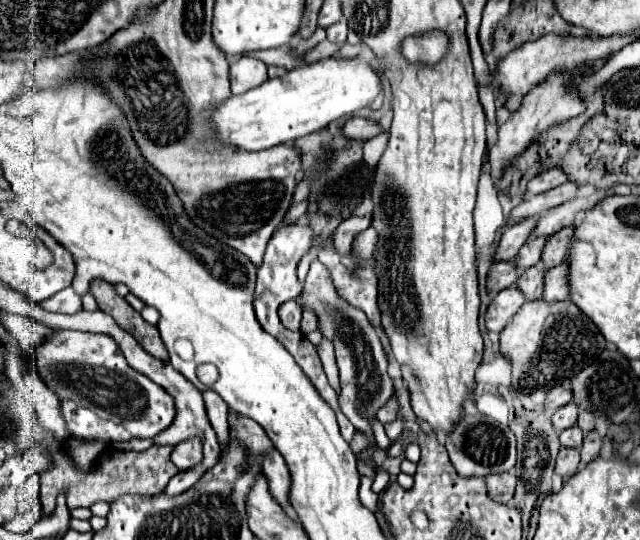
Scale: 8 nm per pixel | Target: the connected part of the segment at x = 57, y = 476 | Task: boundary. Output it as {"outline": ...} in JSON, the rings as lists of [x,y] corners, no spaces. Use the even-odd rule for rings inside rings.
{"outline":[[[63,446],[57,448],[57,460],[53,460],[53,468],[40,473],[40,502],[43,516],[51,516],[55,510],[55,498],[61,490],[67,492],[69,510],[73,508],[89,508],[91,504],[105,500],[115,502],[123,494],[137,496],[157,496],[163,492],[165,484],[171,476],[177,474],[175,464],[171,462],[173,446],[151,446],[145,452],[121,452],[121,450],[105,450],[101,458],[93,462],[89,474],[81,474],[75,470],[71,460],[67,458]]]}

